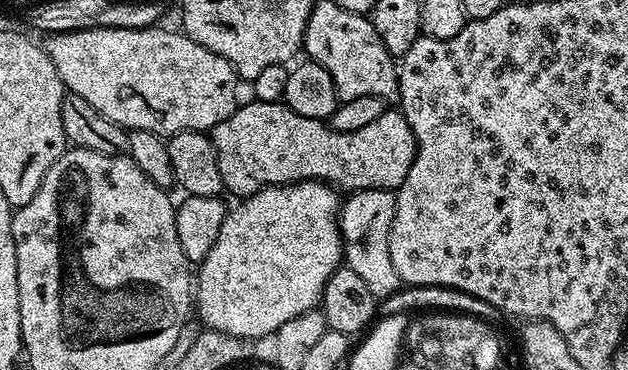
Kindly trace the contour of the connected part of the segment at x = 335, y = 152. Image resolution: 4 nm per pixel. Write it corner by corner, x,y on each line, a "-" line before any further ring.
250,99
247,105
246,102
239,104
234,113
228,115
228,119
224,119
214,126
212,140
216,147
216,159
220,163
222,188
227,194
230,192
234,199
250,197
266,185
295,185
297,181
325,181
327,185
333,185
339,191
357,191
359,189
389,189
394,191
404,183
404,179
412,167
412,159
416,159
416,151
418,150
412,127
408,127
408,119
404,119
404,115
394,107
387,108
386,113
380,115
380,119
375,119
373,123
368,123
368,127
360,127
360,131
336,131
326,121
308,119
308,115
300,115
296,111
292,111
282,101
260,101
257,99

